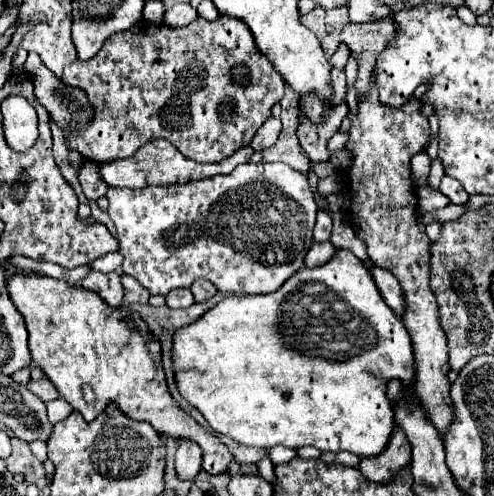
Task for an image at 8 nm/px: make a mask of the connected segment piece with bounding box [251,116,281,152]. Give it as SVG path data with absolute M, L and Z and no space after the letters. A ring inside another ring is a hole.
M271 116L269 122L265 122L265 126L261 126L261 130L257 130L251 146L253 146L257 152L265 150L265 148L269 148L269 146L273 146L273 144L277 142L279 132L281 132L281 120L275 118L275 116Z

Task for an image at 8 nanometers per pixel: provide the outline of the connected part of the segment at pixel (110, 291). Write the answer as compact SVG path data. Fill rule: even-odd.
M89 272L87 278L83 280L81 284L83 288L87 290L93 290L97 292L109 306L117 308L121 306L121 298L123 298L123 284L121 284L121 278L117 272L109 272L109 274L103 274L103 272Z

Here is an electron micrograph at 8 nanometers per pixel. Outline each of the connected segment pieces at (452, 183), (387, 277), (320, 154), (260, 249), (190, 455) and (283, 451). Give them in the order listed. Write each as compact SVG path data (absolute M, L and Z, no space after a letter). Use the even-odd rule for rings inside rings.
M443 176L439 190L441 190L451 202L455 202L455 204L465 204L465 202L469 200L469 194L463 190L463 186L461 186L457 180L449 178L449 176Z
M367 264L367 270L373 276L373 280L375 280L375 284L377 284L383 300L387 302L387 306L391 306L393 312L397 316L401 316L403 314L401 312L403 310L403 296L401 296L399 282L385 268L379 268L377 264Z
M343 100L329 114L329 120L325 120L319 126L309 124L309 120L301 120L301 124L297 128L297 136L299 136L299 142L301 142L303 150L309 154L311 162L321 162L321 160L327 160L329 158L327 142L339 130L341 120L345 118L345 114L347 114L347 106L345 106L345 100Z
M241 164L231 174L225 176L213 176L201 182L185 182L177 186L145 186L145 188L117 188L111 186L107 192L109 198L109 216L117 226L117 238L119 238L119 252L123 254L123 270L125 274L133 276L137 282L141 282L151 294L167 294L173 288L189 288L195 280L203 278L217 286L219 292L235 292L235 294L271 294L275 292L295 270L303 266L305 254L313 246L313 226L315 226L315 198L309 186L309 174L303 174L299 170L293 170L285 164Z
M181 440L179 450L175 454L175 470L181 480L193 480L195 474L201 470L201 448L195 442Z
M275 446L269 450L269 458L273 464L285 464L289 460L293 460L297 456L297 452L293 448L285 448L285 446Z

